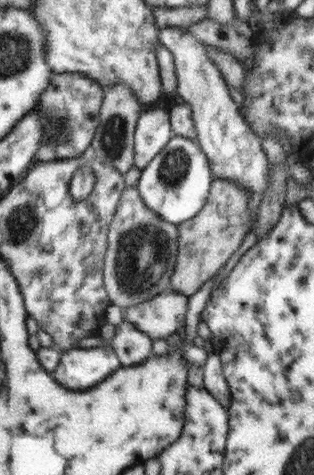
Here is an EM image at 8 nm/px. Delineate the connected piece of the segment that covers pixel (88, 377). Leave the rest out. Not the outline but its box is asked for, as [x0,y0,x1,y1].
[53,342,123,390]

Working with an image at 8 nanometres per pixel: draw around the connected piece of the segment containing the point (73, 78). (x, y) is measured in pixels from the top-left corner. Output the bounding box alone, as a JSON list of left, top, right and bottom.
[32,73,104,162]

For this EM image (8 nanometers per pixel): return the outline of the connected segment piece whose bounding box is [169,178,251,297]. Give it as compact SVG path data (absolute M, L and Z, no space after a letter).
M217 178L213 181L213 194L208 195L209 206L205 206L193 222L183 222L178 226L179 250L169 289L187 297L195 294L197 288L229 260L249 228L249 190L243 190L237 182Z

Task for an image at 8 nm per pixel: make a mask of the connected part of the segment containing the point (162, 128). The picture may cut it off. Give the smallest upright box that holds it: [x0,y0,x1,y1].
[133,107,172,170]

